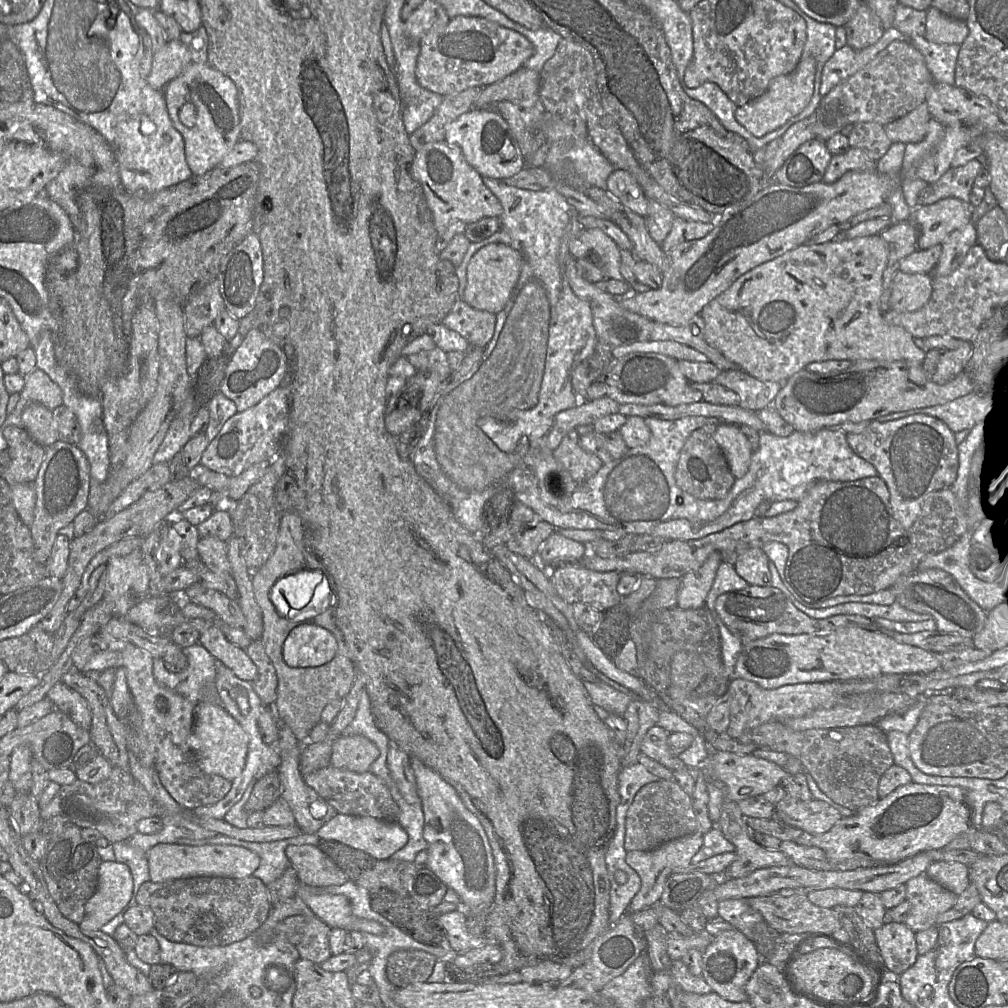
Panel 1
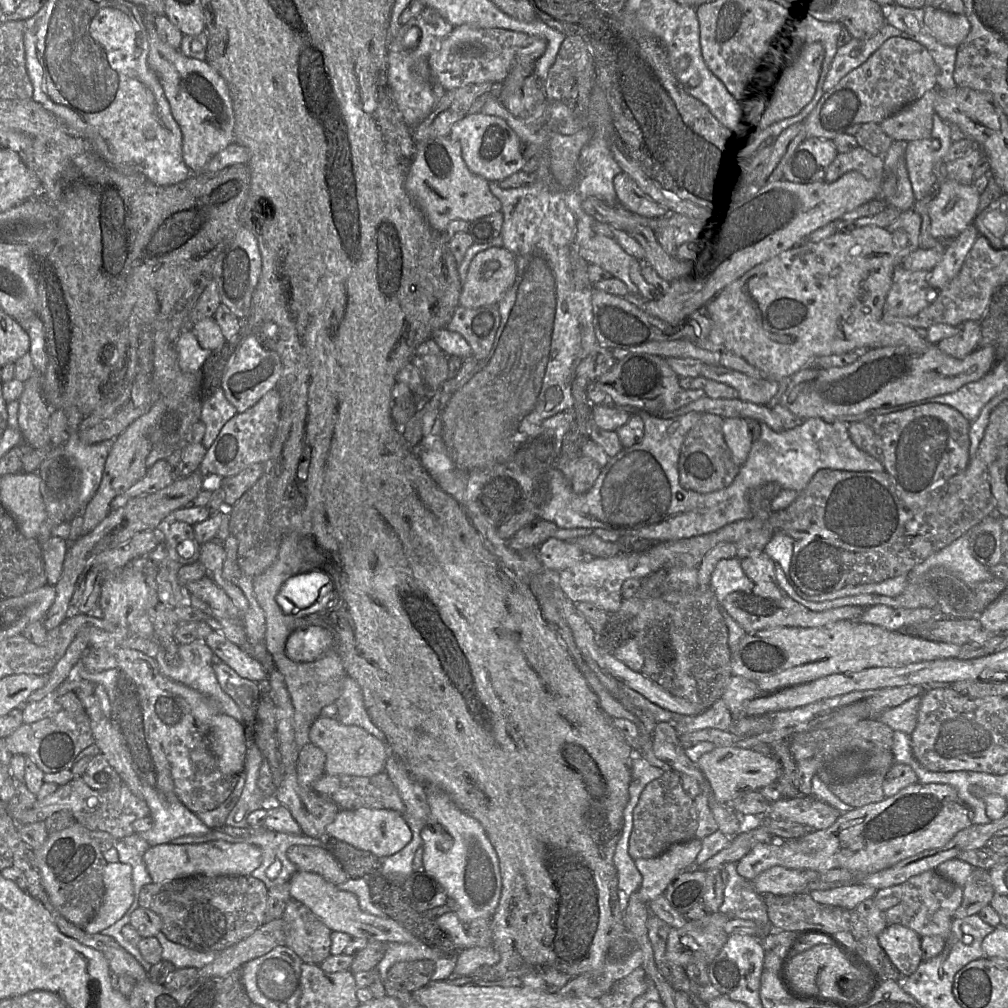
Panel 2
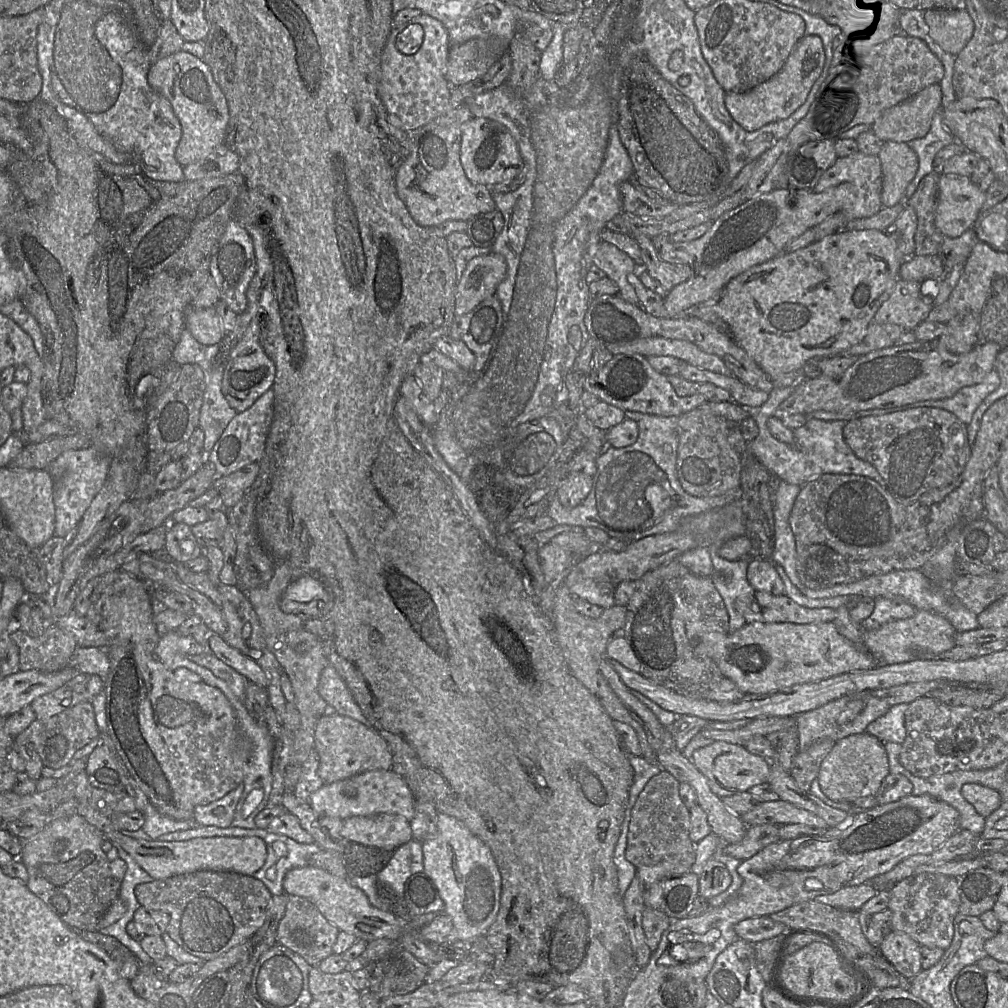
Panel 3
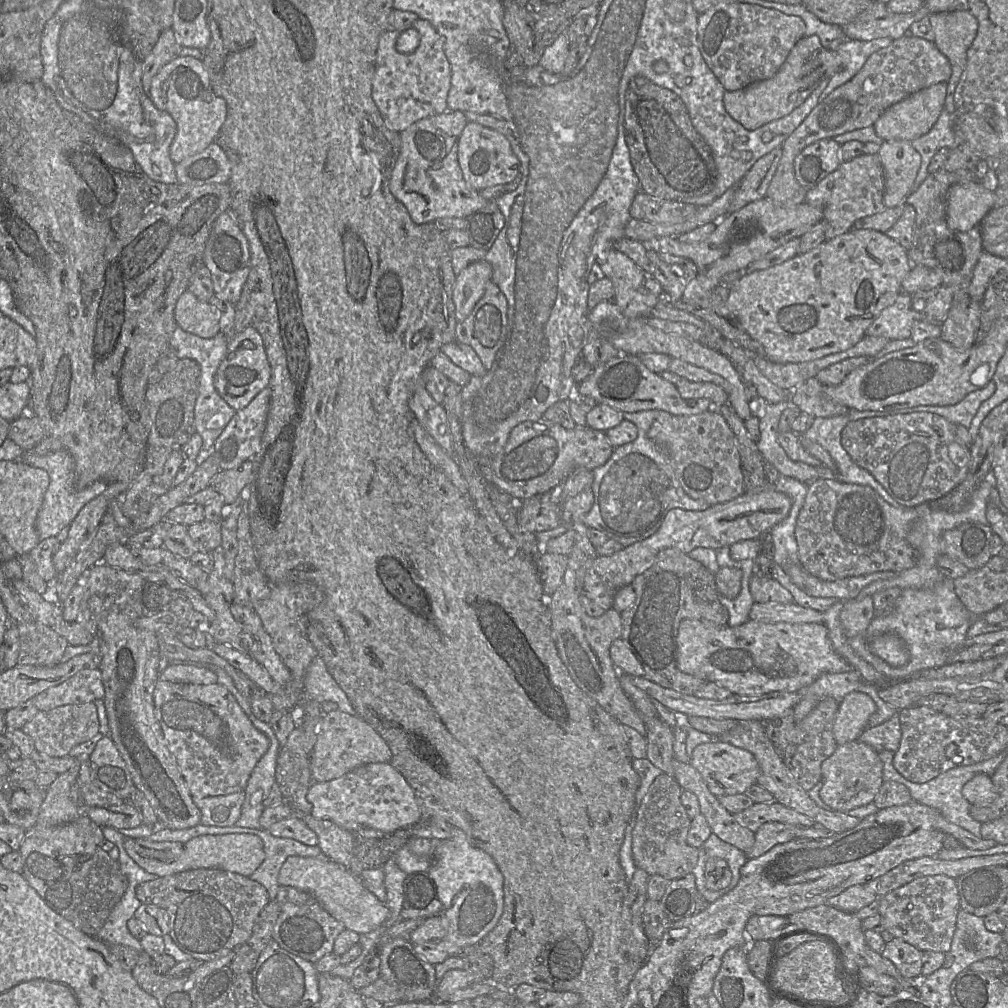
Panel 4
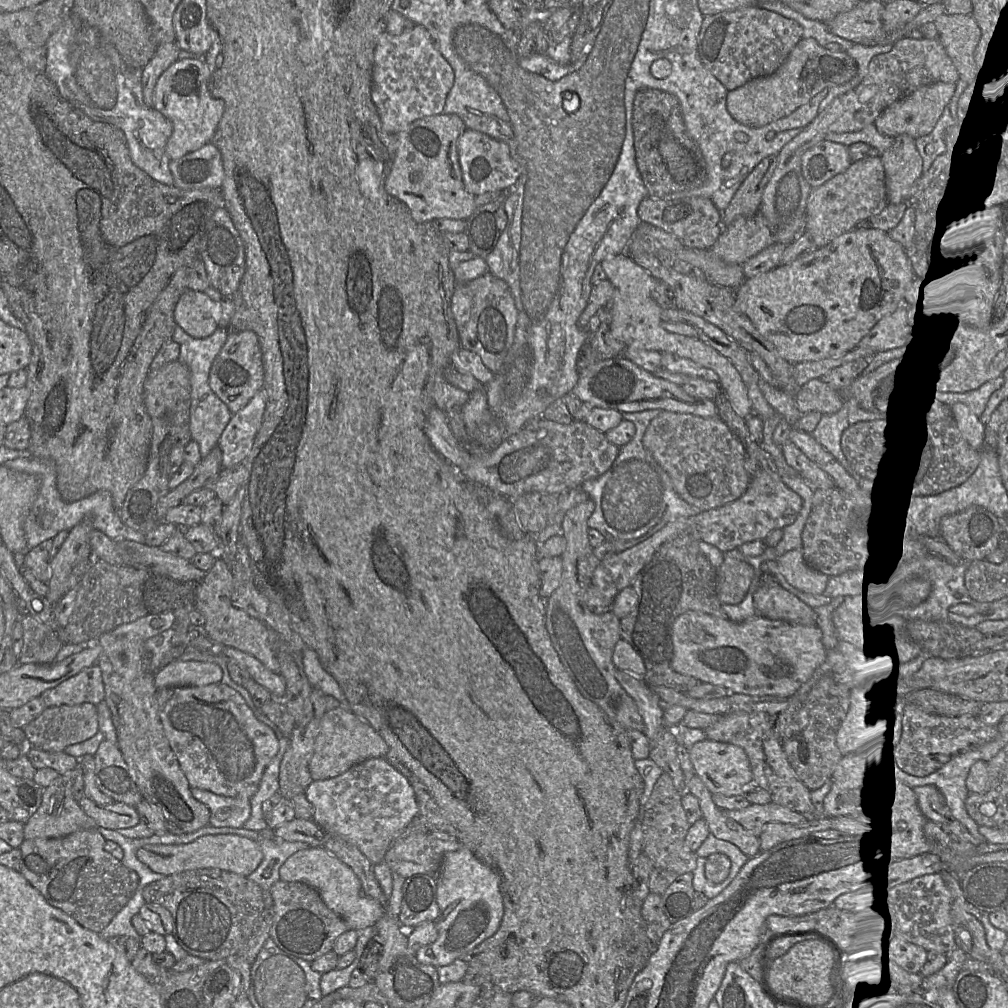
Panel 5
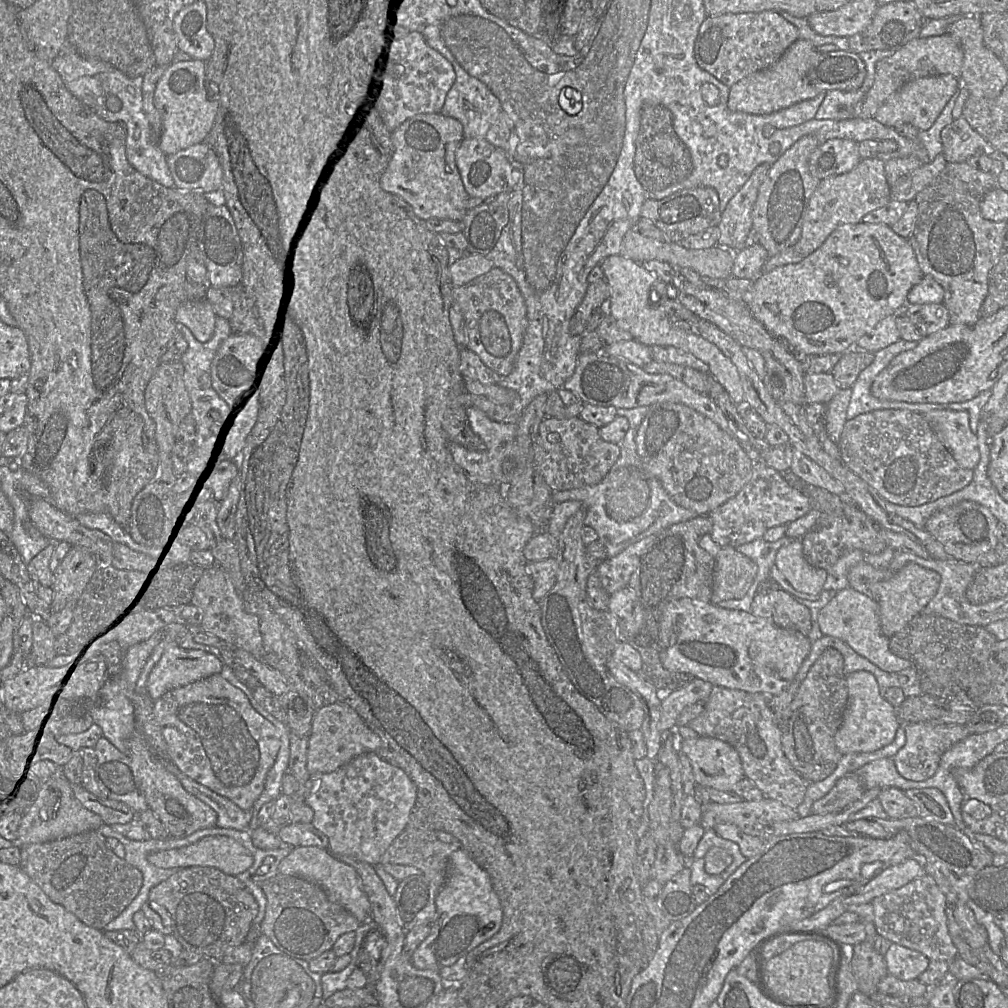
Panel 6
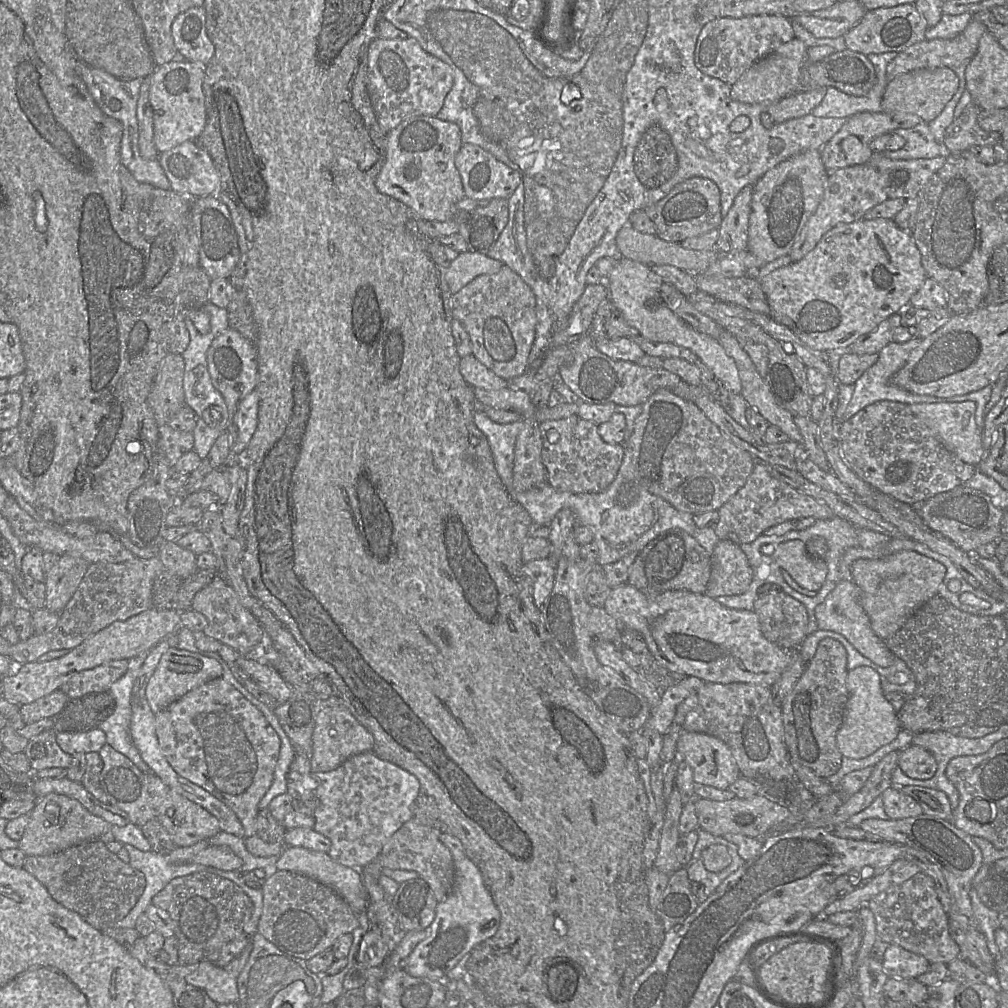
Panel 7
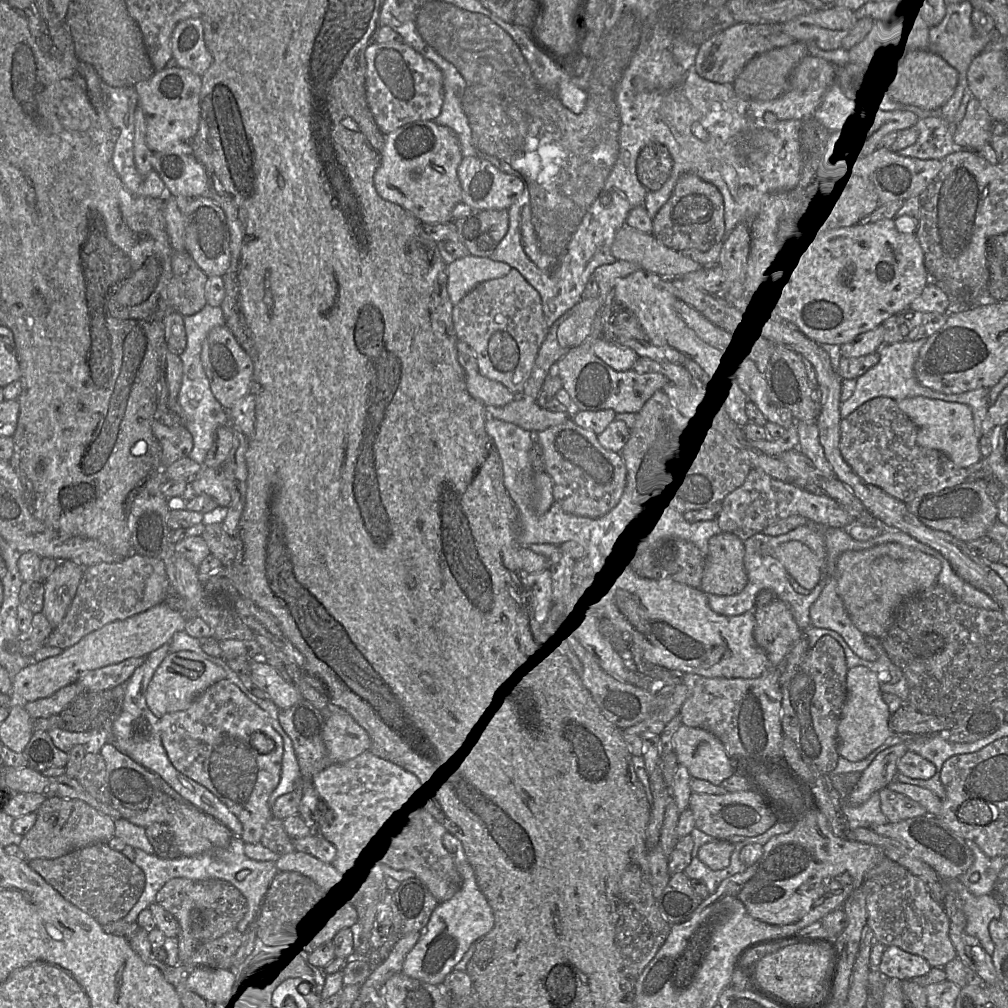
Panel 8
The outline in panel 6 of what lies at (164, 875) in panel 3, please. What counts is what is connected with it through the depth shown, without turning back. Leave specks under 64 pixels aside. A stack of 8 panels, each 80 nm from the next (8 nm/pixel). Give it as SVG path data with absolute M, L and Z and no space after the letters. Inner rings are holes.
M208 836L189 846L151 852L147 860L162 869L211 867L237 876L252 866L254 858L248 849L233 838Z

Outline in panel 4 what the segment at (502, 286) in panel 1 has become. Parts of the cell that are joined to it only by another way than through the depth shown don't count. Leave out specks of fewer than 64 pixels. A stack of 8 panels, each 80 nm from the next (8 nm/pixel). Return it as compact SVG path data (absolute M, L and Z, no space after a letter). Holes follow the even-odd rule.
M481 260L470 264L456 276L452 298L457 322L465 320L470 315L477 302L484 295L487 284L492 281L492 275L492 266L487 261Z

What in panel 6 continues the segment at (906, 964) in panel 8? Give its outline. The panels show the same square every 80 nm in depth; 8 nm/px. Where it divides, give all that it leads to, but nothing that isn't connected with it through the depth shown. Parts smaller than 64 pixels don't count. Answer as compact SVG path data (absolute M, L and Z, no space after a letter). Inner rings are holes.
M892 943L884 955L888 974L904 981L917 979L928 965L927 956L916 950Z

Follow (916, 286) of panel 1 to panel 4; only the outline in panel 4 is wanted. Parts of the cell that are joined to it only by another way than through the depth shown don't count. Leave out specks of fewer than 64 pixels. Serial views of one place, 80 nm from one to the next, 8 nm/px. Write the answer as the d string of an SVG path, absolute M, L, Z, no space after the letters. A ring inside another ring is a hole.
M901 291L895 302L886 307L866 331L869 336L881 336L891 340L911 337L912 327L919 319L913 308L912 295Z

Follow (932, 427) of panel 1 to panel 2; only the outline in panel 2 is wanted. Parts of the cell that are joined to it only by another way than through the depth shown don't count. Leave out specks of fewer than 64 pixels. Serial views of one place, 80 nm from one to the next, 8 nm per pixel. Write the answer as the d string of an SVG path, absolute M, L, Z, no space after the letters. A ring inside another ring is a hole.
M926 403L887 415L872 415L847 425L854 446L877 459L894 481L897 497L910 511L918 511L926 503L928 493L937 485L961 473L968 465L970 423L956 409L940 404Z

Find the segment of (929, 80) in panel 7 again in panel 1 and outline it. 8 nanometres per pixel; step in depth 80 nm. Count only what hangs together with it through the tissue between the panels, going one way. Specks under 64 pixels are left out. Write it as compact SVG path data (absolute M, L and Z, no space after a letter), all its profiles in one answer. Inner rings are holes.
M924 101L911 112L884 127L888 138L893 143L918 143L925 138L931 118L927 102Z

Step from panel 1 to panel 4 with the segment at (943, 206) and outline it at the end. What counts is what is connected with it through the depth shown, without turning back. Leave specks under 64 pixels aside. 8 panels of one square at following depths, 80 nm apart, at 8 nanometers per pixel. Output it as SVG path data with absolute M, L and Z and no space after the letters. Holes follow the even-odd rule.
M970 181L952 185L947 194L946 221L950 229L966 232L979 226L983 218L995 206L994 191L986 189L979 181Z

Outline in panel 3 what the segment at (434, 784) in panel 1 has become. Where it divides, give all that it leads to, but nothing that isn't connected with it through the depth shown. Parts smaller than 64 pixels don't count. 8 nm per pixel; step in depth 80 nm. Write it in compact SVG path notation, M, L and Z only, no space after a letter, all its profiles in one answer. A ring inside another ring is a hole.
M438 813L437 833L422 842L424 872L435 882L460 941L486 935L500 909L502 878L491 849L458 819Z

